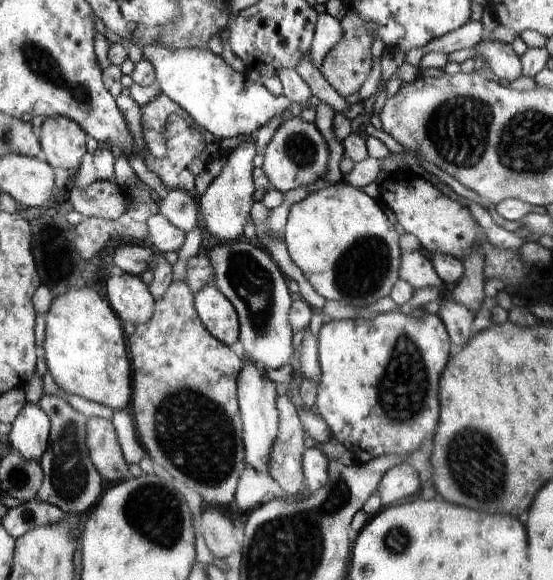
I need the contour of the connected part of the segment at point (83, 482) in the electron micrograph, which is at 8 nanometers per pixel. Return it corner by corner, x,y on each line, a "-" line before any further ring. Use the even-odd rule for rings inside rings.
42,393
37,404
49,416
51,429
46,452
38,462
43,470
43,481
34,499
53,504
65,513
77,513
84,517
97,505
104,493
102,491
103,478
92,464
88,454
87,417
56,395

